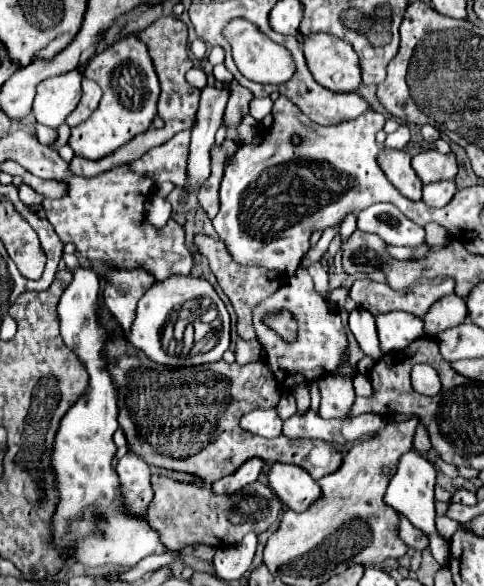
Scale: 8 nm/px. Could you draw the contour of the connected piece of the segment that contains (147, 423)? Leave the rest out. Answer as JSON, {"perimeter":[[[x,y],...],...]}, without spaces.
{"perimeter":[[[101,308],[101,316],[109,330],[109,342],[105,346],[105,358],[109,362],[109,374],[113,378],[113,384],[119,390],[119,426],[123,428],[129,448],[137,450],[145,462],[159,468],[171,468],[179,472],[191,472],[207,482],[215,482],[227,474],[233,474],[245,460],[257,456],[265,462],[289,462],[297,464],[303,470],[307,470],[315,480],[333,474],[341,462],[343,454],[327,442],[317,440],[301,440],[293,442],[285,436],[281,438],[259,438],[253,434],[245,434],[245,430],[239,428],[239,418],[245,412],[251,412],[255,408],[275,408],[281,398],[281,386],[277,386],[277,380],[273,378],[273,372],[265,362],[251,362],[245,366],[239,366],[237,362],[227,364],[225,360],[219,360],[215,364],[201,364],[201,366],[189,366],[189,368],[167,368],[159,366],[153,360],[149,360],[141,350],[133,348],[121,326],[107,314],[105,308]]]}

